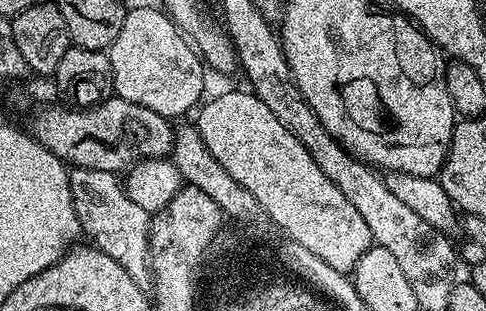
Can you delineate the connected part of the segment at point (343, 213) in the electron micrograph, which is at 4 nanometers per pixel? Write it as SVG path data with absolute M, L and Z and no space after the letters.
M246 88L230 90L227 94L216 95L211 102L203 101L197 114L196 129L208 152L212 152L212 156L216 156L220 164L224 164L224 169L232 175L232 180L244 184L244 188L248 188L248 192L252 192L252 196L260 200L260 208L268 212L275 227L285 237L304 244L308 252L316 252L316 256L320 256L320 260L327 264L332 264L332 268L353 271L360 256L364 256L364 252L368 252L372 245L368 224L364 224L360 212L356 212L352 205L352 200L348 200L348 196L344 196L344 192L340 192L340 188L336 188L336 184L332 184L332 180L328 180L328 176L320 172L320 164L312 160L308 148L304 148L304 144L300 144L300 140L296 140L296 136L292 136L292 132L288 132L288 128L284 128L284 124L280 124L276 116L272 116L264 100L260 100Z

